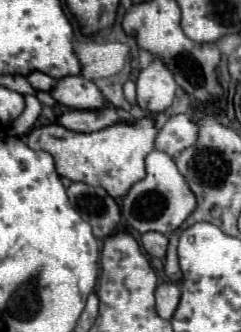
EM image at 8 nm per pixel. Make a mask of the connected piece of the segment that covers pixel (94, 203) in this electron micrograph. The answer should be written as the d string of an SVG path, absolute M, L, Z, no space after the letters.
M72 183L68 189L68 199L80 217L90 223L96 237L108 237L114 233L120 221L120 209L116 201L102 189L90 187L86 183Z

